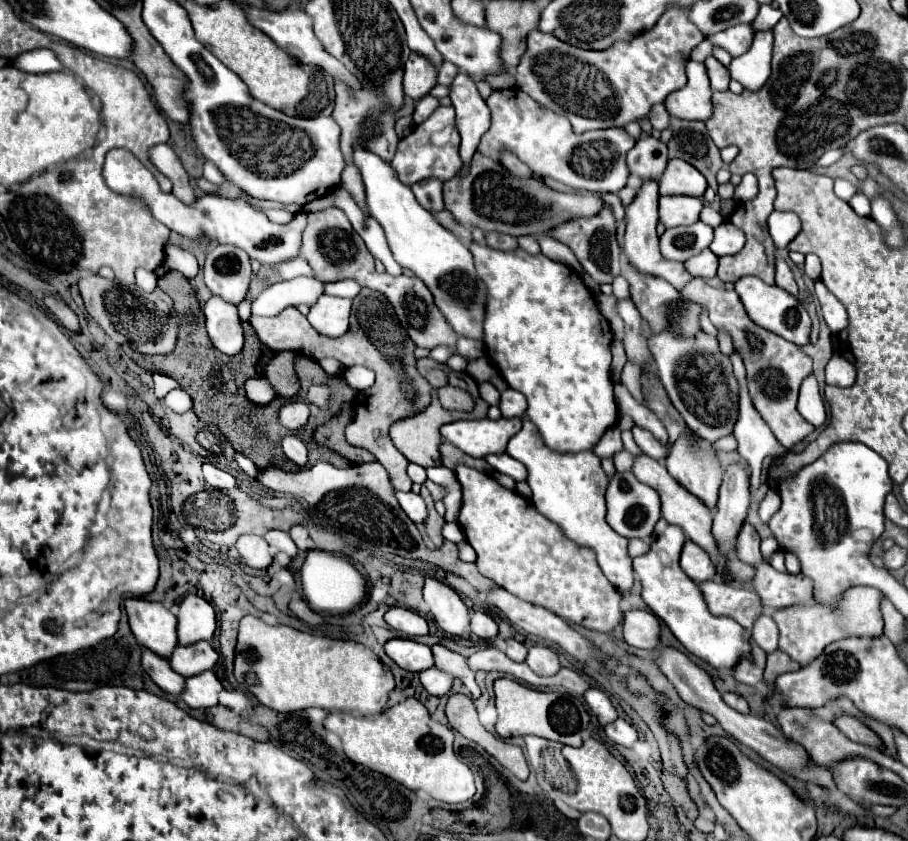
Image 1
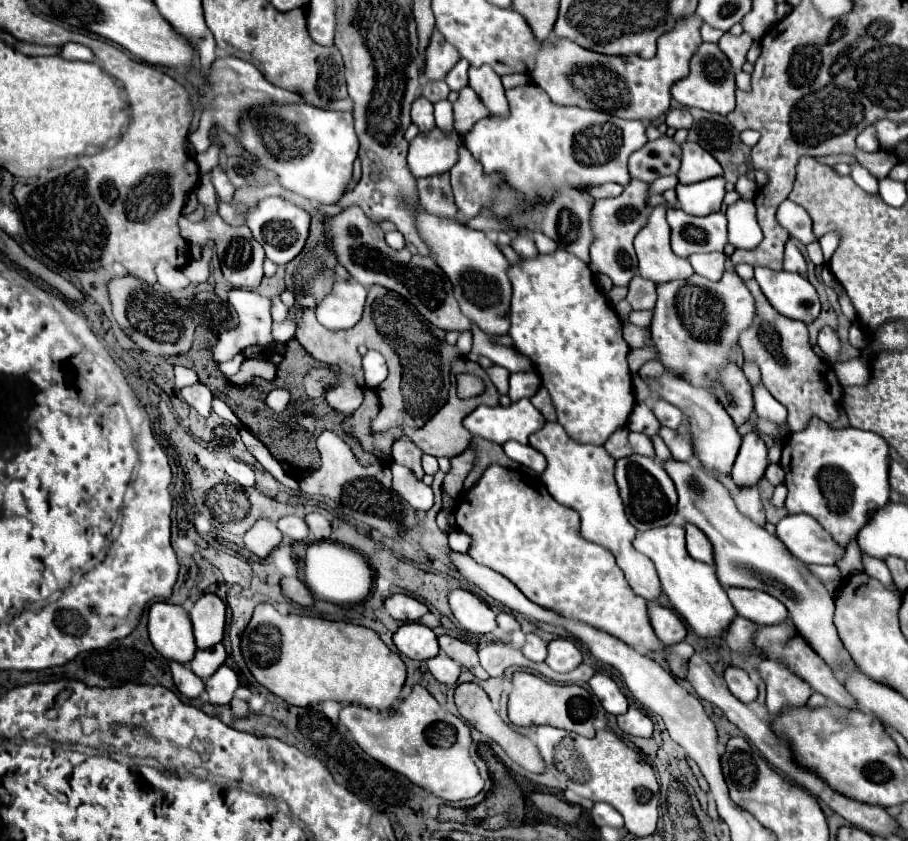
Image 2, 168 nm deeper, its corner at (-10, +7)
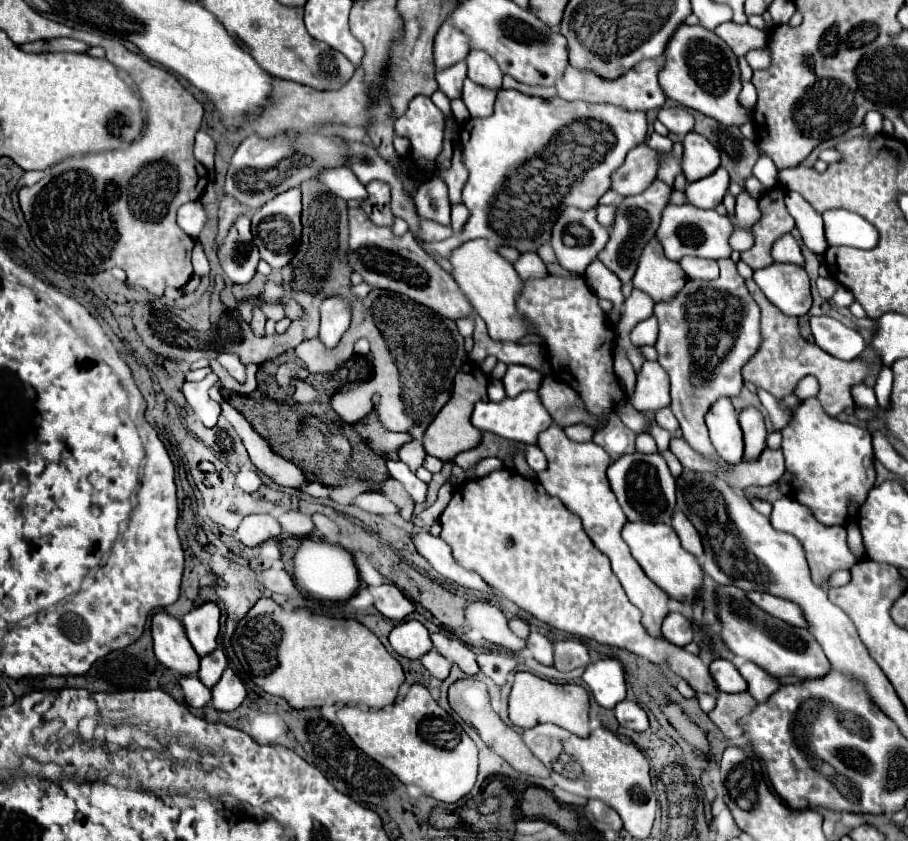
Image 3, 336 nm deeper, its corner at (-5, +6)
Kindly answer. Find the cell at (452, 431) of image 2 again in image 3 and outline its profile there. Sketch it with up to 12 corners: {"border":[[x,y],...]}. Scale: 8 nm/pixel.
{"border":[[466,361],[454,393],[424,433],[428,455],[452,461],[478,445],[474,403],[488,401],[488,377]]}

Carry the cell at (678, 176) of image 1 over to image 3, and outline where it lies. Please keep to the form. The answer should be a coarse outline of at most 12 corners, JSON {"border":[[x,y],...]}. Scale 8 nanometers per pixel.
{"border":[[698,133],[684,137],[688,181],[712,175],[720,153]]}

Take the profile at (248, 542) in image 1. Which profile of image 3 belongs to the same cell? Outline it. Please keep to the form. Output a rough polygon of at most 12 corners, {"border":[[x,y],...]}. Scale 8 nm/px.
{"border":[[248,515],[236,537],[248,547],[280,535],[270,515]]}

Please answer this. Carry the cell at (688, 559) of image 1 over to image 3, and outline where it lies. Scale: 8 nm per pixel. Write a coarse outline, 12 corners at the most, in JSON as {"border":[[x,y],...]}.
{"border":[[682,511],[672,517],[682,547],[702,555],[700,533]]}

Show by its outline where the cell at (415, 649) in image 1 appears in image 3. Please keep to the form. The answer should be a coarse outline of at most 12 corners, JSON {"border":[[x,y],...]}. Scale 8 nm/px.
{"border":[[416,619],[390,631],[398,655],[418,659],[432,649],[428,629]]}

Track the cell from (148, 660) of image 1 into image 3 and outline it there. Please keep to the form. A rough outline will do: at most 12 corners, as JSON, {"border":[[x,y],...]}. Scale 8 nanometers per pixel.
{"border":[[196,675],[182,677],[186,703],[200,709],[212,693]]}

